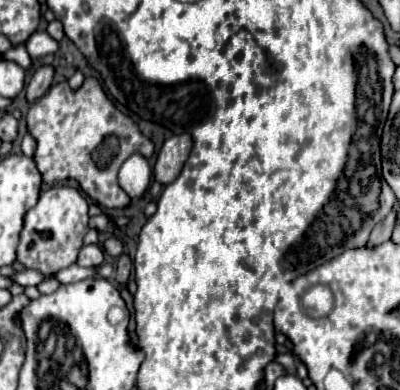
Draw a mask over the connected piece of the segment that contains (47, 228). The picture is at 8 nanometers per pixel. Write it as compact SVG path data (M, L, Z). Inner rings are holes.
M53 185L41 191L39 201L23 217L21 239L17 245L17 261L47 277L77 263L83 239L89 231L89 203L79 189L67 185Z

